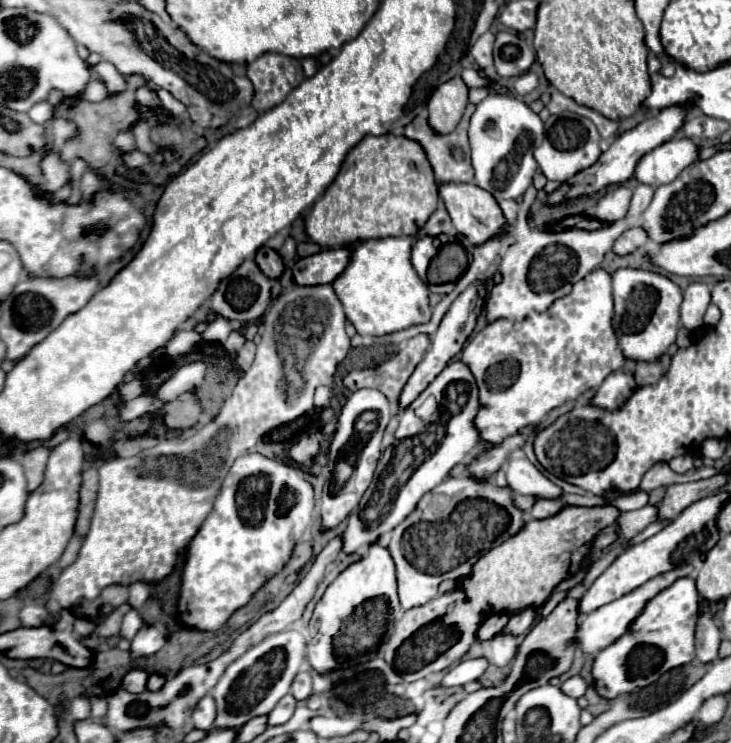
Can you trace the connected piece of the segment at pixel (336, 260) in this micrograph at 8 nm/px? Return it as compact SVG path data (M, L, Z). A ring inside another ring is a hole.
M346 247L324 249L316 255L300 259L292 269L292 281L296 285L322 285L332 283L348 265L350 251Z

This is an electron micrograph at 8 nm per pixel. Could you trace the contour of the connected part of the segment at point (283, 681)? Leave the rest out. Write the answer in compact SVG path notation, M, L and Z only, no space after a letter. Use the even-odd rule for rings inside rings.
M298 631L268 635L264 641L260 641L260 645L248 649L242 657L228 665L216 687L210 691L218 707L214 727L242 727L252 717L268 715L274 709L274 705L290 691L290 685L298 675L304 659L306 639Z

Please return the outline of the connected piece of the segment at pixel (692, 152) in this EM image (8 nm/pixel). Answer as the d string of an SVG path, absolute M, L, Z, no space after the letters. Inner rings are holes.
M688 137L670 139L640 159L634 177L640 183L652 187L672 183L680 175L680 171L692 165L696 159L698 147L692 139Z

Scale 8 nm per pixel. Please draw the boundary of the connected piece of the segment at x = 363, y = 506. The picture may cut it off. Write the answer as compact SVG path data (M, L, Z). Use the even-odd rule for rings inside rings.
M460 361L448 363L400 417L394 443L378 459L374 481L364 493L358 511L348 517L348 527L344 531L344 553L354 553L356 549L368 547L372 541L378 541L378 537L392 531L416 509L420 497L448 477L450 469L474 449L478 443L478 433L472 421L478 407L478 389L470 369ZM430 395L434 395L438 409L424 421L414 413L414 407L420 407Z

